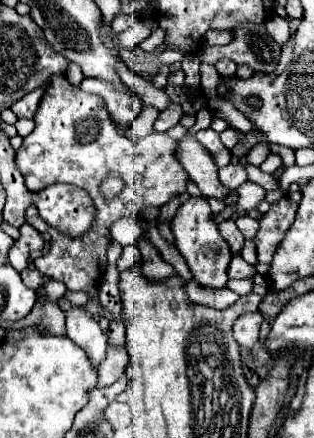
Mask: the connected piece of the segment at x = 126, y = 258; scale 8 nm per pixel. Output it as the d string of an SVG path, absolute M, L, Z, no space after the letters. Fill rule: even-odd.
M128 245L128 247L124 247L124 251L122 251L120 259L116 261L116 267L118 267L120 271L126 271L130 265L136 265L136 261L138 261L138 259L142 259L140 249L138 249L136 245Z

